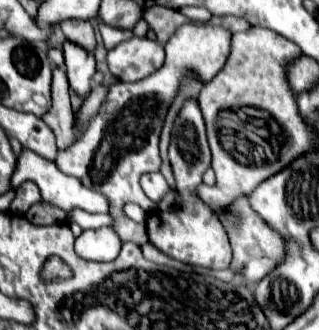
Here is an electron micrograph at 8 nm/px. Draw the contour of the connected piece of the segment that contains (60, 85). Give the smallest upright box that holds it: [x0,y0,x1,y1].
[42,68,76,150]

